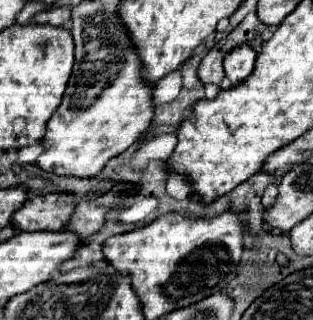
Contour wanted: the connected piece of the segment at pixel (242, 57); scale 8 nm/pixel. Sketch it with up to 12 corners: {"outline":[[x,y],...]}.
{"outline":[[239,45],[225,55],[225,75],[233,85],[253,73],[257,53]]}

